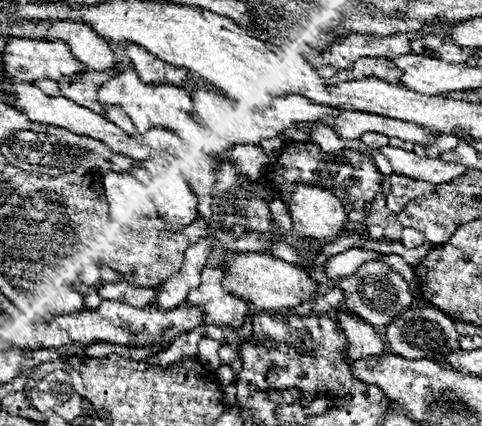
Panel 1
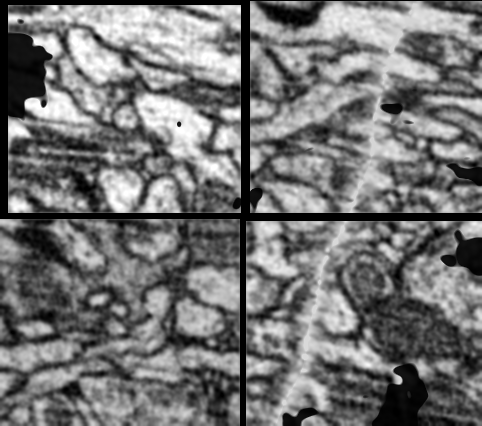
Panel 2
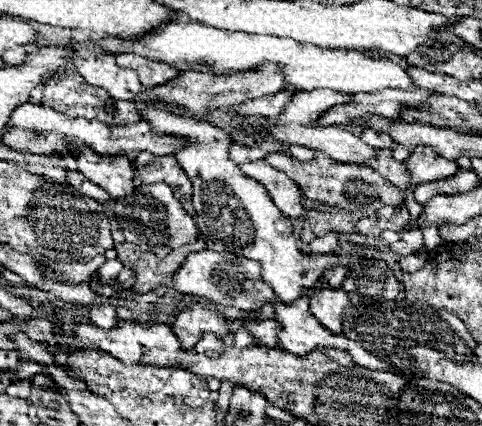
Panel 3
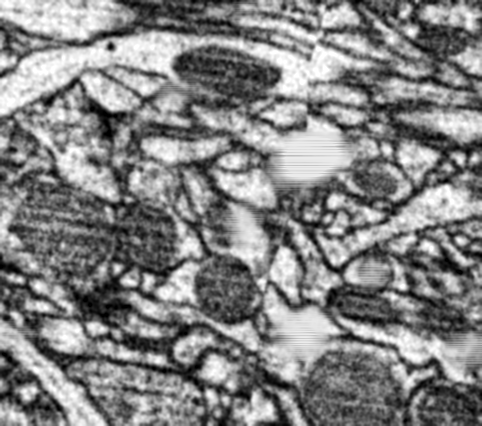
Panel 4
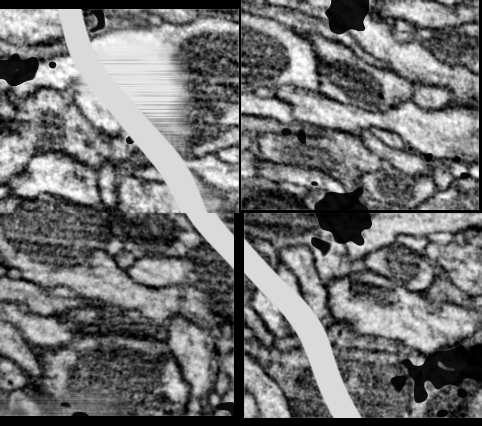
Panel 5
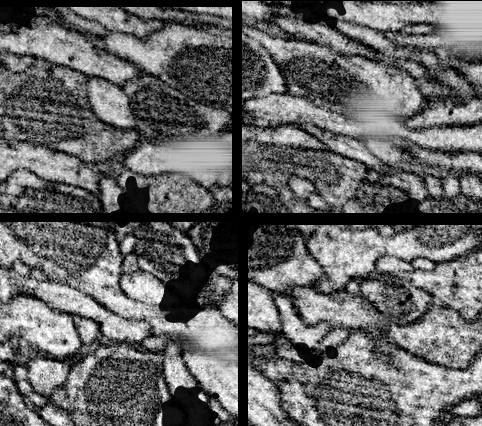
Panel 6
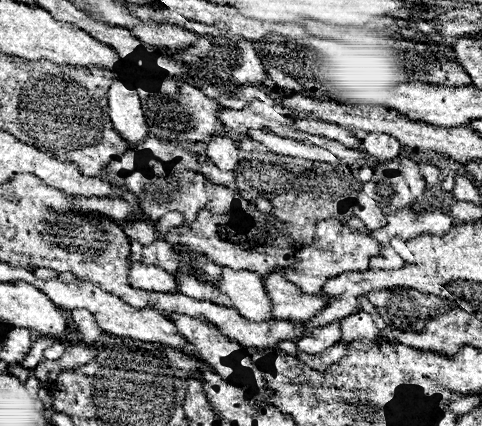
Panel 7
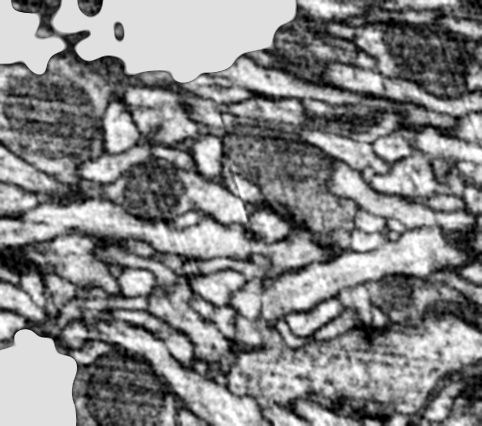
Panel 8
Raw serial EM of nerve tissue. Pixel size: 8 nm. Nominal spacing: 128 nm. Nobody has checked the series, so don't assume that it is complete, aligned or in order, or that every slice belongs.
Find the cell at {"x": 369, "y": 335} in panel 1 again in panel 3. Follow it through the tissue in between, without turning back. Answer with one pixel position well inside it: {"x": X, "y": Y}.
{"x": 326, "y": 304}

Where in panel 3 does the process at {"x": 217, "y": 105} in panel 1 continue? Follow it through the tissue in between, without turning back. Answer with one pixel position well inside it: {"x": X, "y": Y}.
{"x": 269, "y": 106}

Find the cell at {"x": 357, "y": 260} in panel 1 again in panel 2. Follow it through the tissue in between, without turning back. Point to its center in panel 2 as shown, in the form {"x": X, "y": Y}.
{"x": 448, "y": 422}

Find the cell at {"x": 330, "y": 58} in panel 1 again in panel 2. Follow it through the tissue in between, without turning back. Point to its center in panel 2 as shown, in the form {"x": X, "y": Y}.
{"x": 296, "y": 62}

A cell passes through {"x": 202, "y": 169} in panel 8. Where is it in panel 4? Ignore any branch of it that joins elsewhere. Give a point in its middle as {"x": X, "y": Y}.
{"x": 237, "y": 160}

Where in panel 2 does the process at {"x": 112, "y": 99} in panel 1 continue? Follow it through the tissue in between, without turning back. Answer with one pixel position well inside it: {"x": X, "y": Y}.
{"x": 226, "y": 227}

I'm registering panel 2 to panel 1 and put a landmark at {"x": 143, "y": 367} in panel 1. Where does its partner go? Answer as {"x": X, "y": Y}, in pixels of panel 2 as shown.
{"x": 144, "y": 383}

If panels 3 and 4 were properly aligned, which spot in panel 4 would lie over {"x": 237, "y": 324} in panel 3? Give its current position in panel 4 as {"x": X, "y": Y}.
{"x": 235, "y": 333}

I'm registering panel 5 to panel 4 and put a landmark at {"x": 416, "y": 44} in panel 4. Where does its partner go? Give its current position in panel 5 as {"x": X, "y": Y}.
{"x": 411, "y": 46}

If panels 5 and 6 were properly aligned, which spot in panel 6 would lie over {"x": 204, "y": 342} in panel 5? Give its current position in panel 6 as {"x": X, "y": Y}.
{"x": 196, "y": 359}

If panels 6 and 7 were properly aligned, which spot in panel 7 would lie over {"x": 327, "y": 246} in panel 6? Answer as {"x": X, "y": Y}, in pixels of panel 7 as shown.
{"x": 328, "y": 246}

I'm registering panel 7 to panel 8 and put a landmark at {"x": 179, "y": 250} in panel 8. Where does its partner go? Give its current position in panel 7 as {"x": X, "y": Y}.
{"x": 186, "y": 245}

